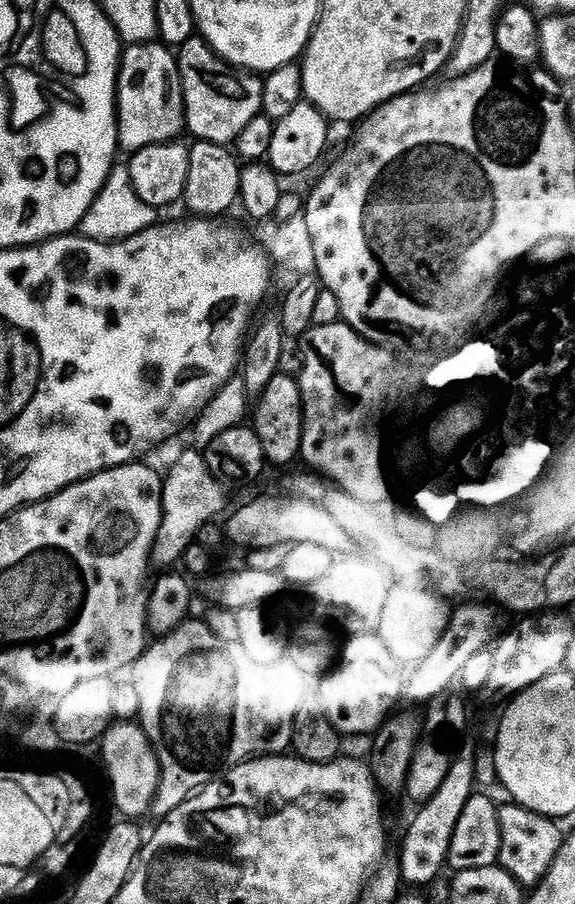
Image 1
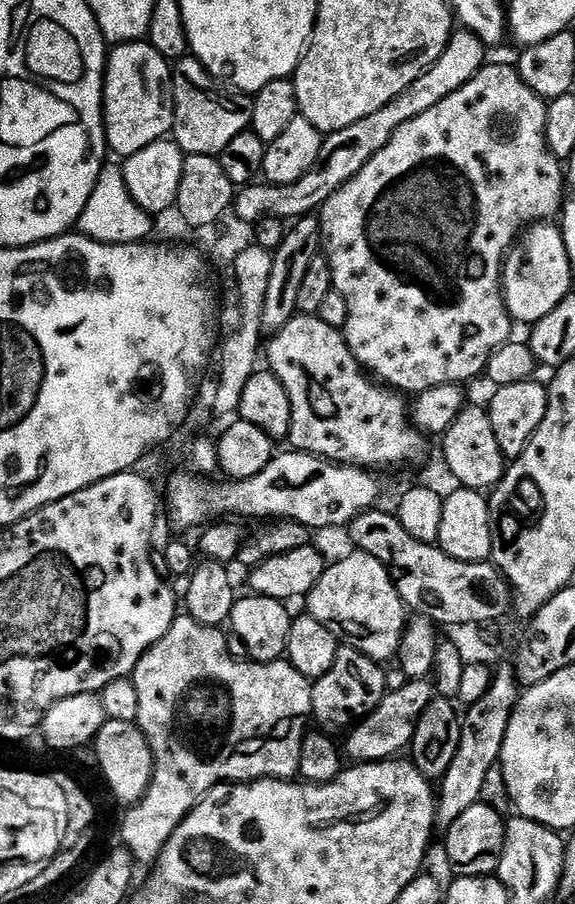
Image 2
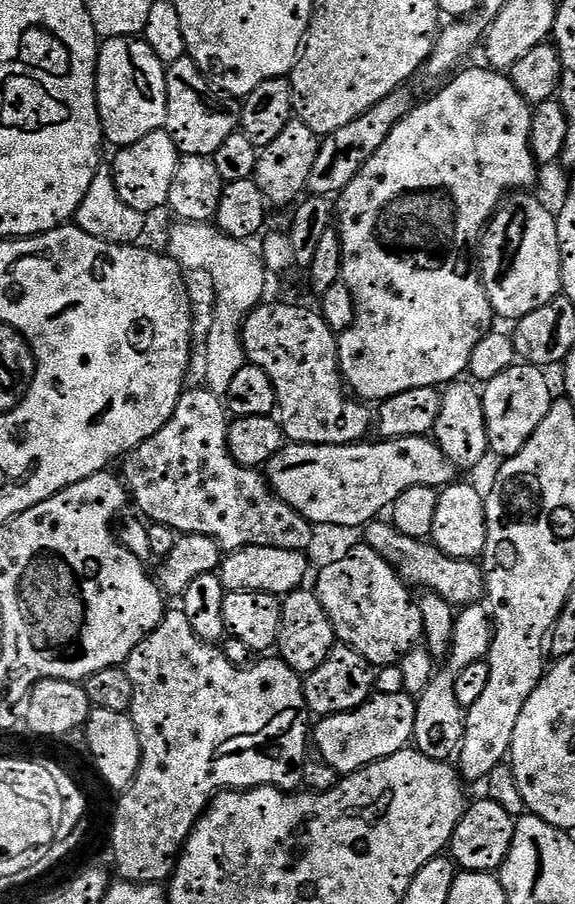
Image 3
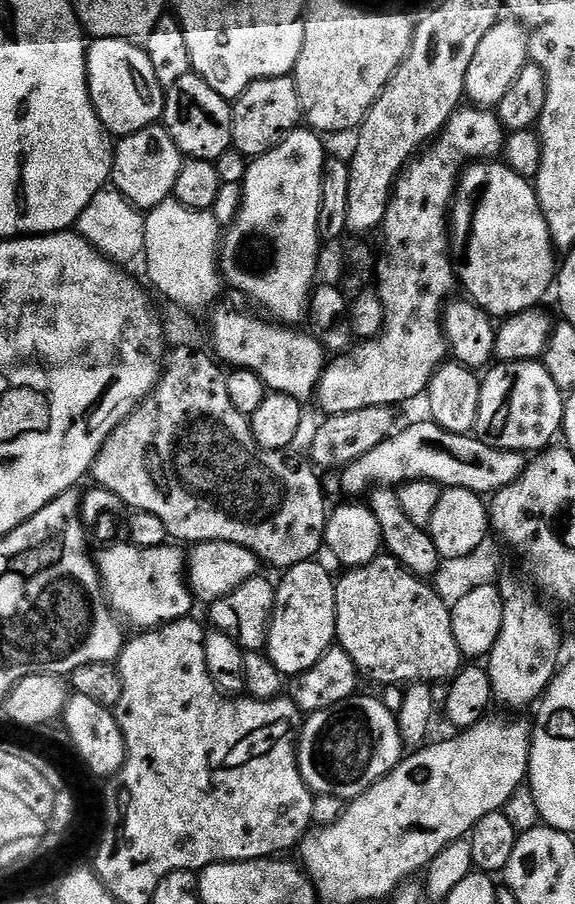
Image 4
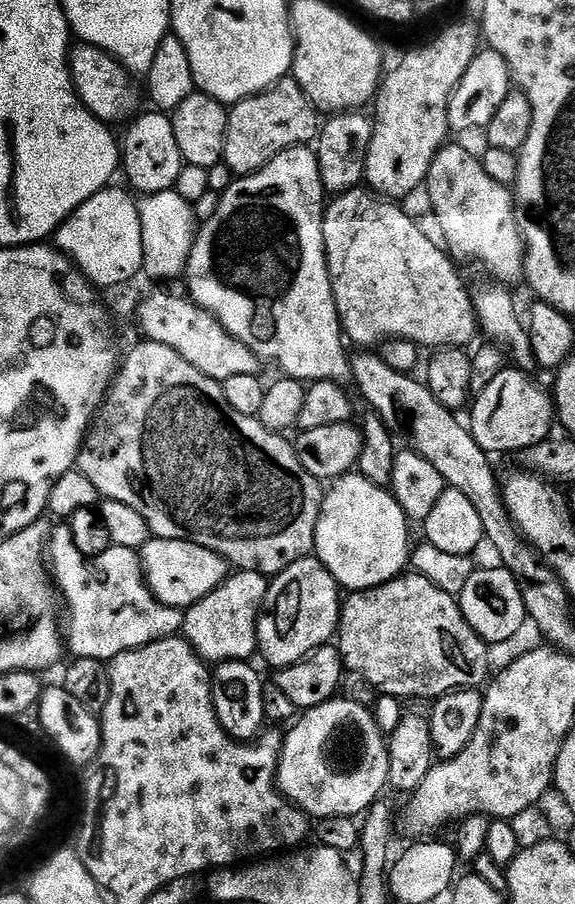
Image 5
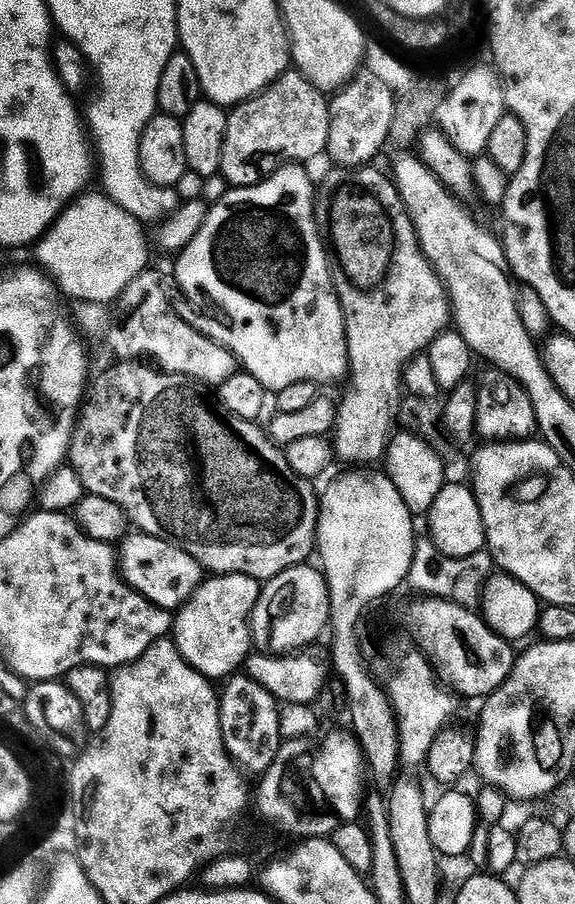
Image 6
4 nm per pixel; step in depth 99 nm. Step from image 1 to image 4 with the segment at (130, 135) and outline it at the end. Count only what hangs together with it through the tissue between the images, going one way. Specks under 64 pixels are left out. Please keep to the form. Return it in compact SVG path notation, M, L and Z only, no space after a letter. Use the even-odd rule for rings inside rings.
M118 38L93 39L88 45L88 89L94 110L109 137L123 138L138 134L138 130L161 123L166 89L158 82L158 74L154 74L154 62L150 62L147 51L139 43Z

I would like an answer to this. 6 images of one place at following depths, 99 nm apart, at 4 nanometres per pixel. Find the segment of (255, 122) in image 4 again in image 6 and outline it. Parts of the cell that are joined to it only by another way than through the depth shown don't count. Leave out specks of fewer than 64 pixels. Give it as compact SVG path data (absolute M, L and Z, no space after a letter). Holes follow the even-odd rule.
M289 70L276 79L273 84L269 84L263 92L257 92L250 100L245 100L242 104L237 104L228 112L228 125L226 126L226 138L222 146L222 162L220 163L219 175L228 179L229 185L234 188L249 188L252 184L259 184L265 176L276 171L285 162L308 162L304 160L312 160L315 156L323 157L327 146L327 134L330 132L330 116L328 114L329 101L326 99L325 93L317 92L316 87L306 79L301 72Z

